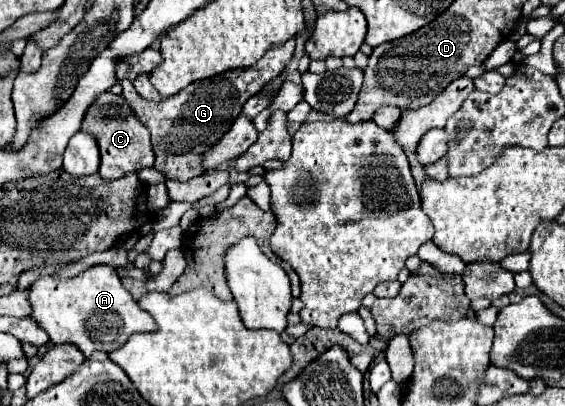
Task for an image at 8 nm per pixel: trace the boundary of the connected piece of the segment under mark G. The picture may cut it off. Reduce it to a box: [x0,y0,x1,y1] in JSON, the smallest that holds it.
[123,39,295,181]

